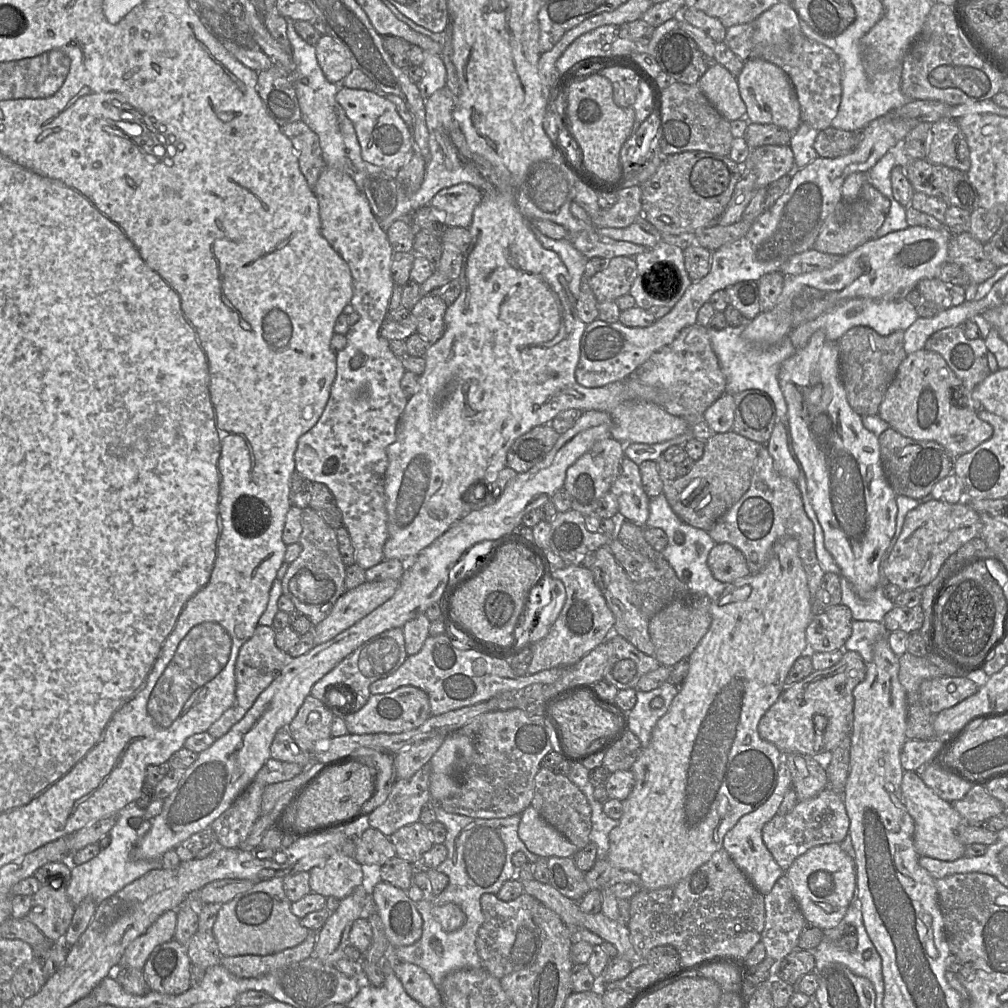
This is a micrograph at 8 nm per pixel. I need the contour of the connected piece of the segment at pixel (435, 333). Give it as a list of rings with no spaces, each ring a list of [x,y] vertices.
[[[427,295],[410,310],[416,317],[416,333],[428,343],[437,342],[445,332],[445,313],[448,306],[439,295]]]

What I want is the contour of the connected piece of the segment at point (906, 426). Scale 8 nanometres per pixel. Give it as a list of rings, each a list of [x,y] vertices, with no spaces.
[[[923,348],[902,361],[877,415],[905,437],[939,443],[955,459],[972,451],[993,434],[992,426],[981,420],[976,411],[962,407],[960,389],[962,382],[944,358]]]

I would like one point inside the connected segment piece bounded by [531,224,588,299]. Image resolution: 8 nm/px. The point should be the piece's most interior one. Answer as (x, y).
(575, 261)

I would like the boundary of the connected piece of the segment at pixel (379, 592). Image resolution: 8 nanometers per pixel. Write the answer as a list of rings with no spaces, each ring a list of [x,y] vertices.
[[[393,579],[365,581],[346,590],[326,618],[313,627],[315,645],[331,640],[382,605],[394,595],[399,582]]]

